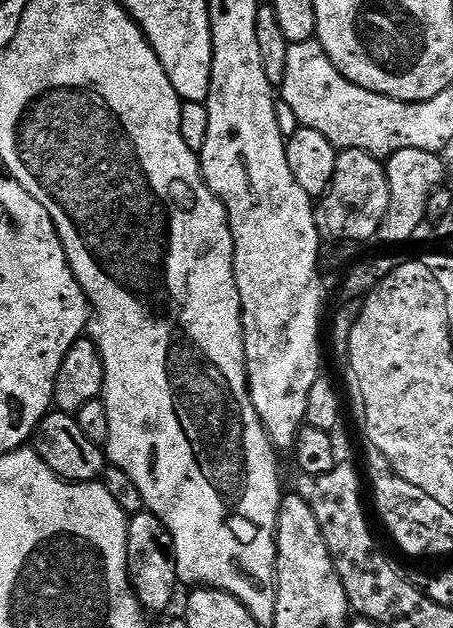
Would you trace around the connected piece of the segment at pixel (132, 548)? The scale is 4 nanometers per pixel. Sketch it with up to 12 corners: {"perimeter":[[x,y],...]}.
{"perimeter":[[152,511],[127,521],[127,572],[144,612],[163,611],[179,574]]}

